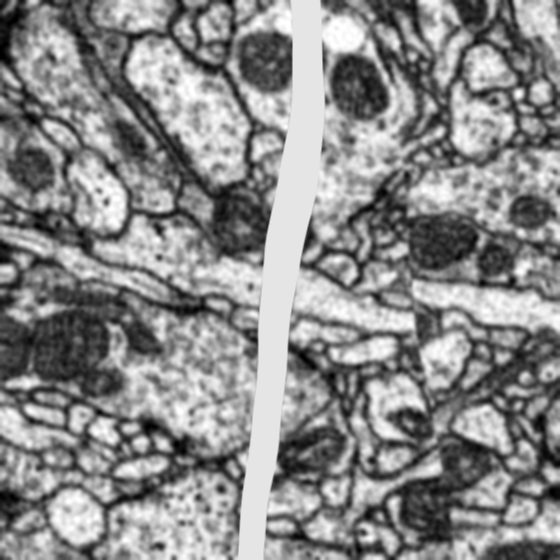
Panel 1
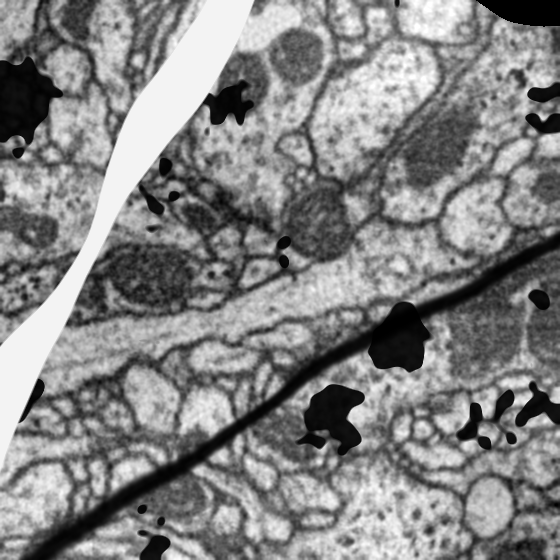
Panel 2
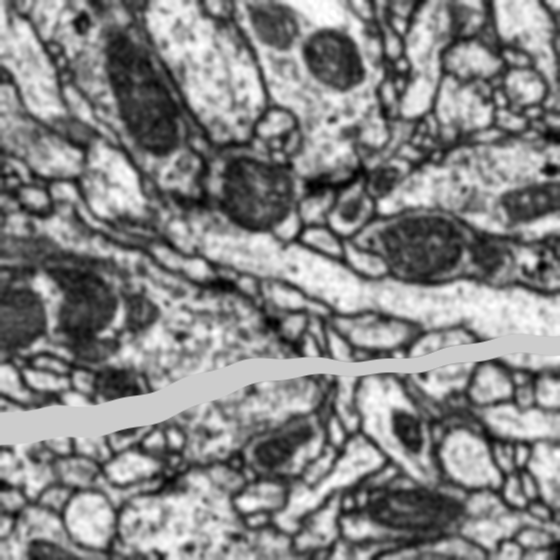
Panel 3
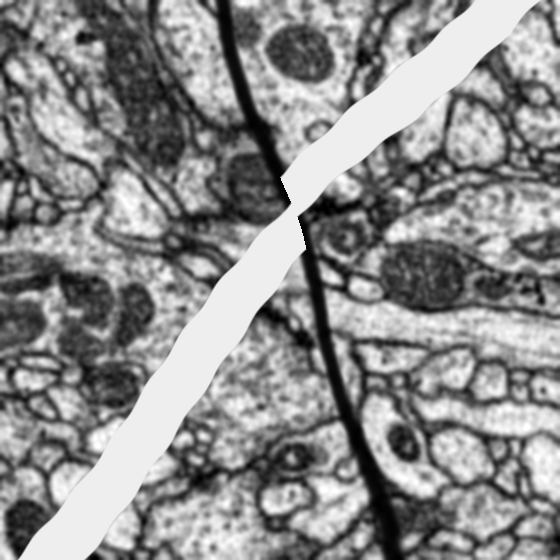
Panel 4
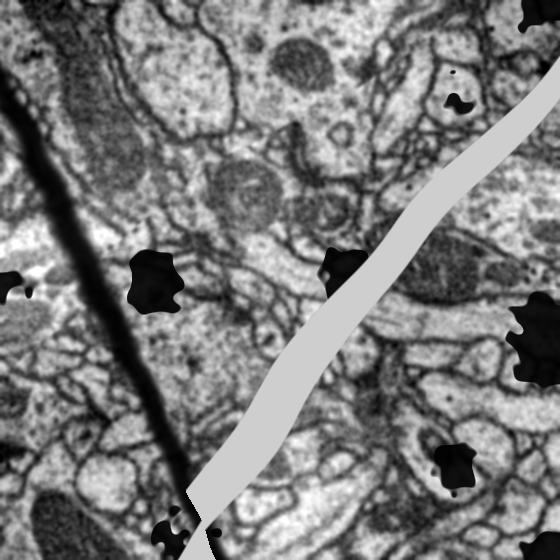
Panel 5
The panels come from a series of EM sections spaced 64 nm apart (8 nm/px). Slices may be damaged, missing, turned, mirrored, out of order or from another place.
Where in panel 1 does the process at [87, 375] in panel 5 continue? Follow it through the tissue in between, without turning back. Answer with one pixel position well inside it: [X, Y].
[89, 461]

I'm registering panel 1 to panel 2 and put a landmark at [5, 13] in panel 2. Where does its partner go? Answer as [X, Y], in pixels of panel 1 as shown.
[544, 13]

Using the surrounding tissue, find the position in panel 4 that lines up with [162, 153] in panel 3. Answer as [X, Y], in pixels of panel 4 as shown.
[168, 160]

